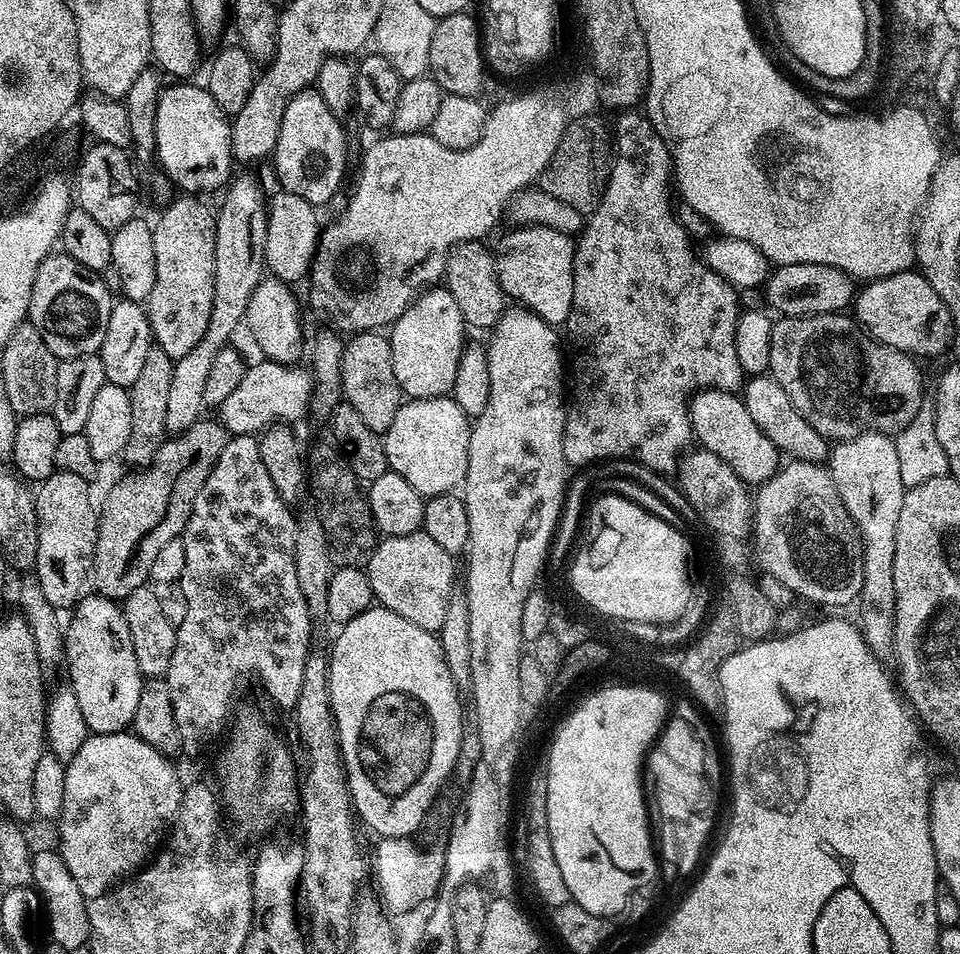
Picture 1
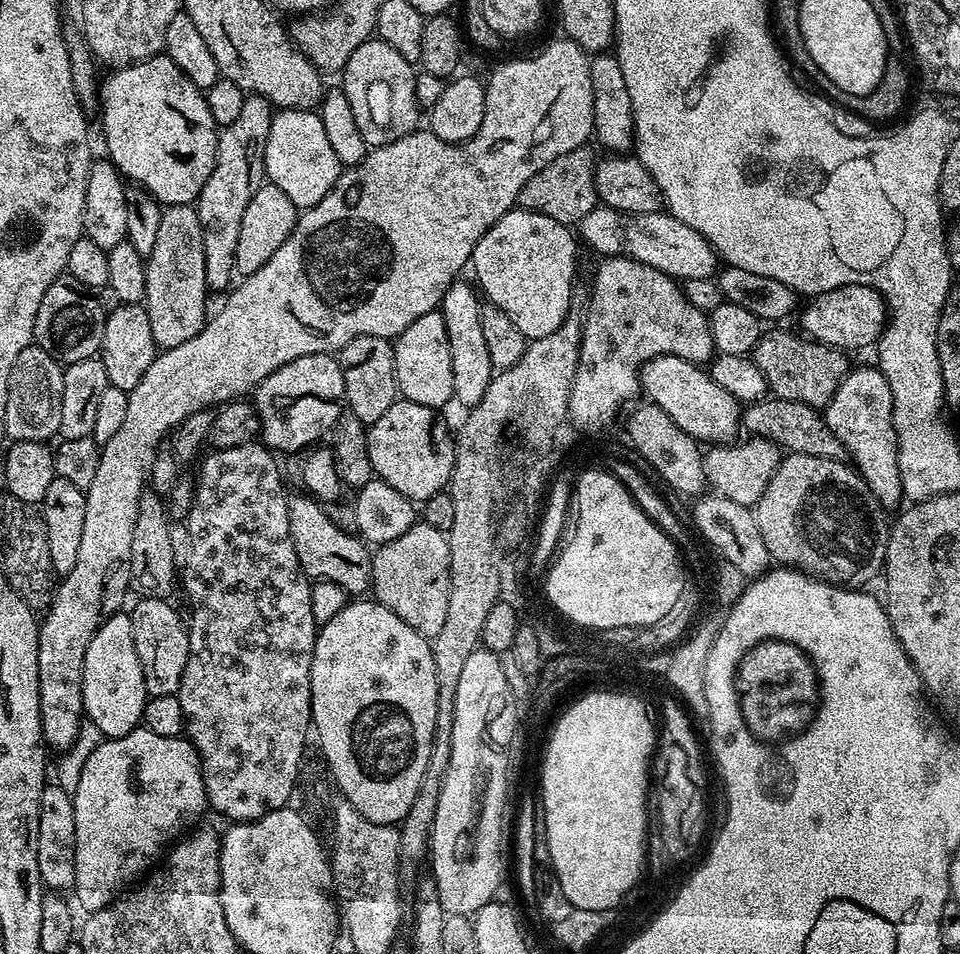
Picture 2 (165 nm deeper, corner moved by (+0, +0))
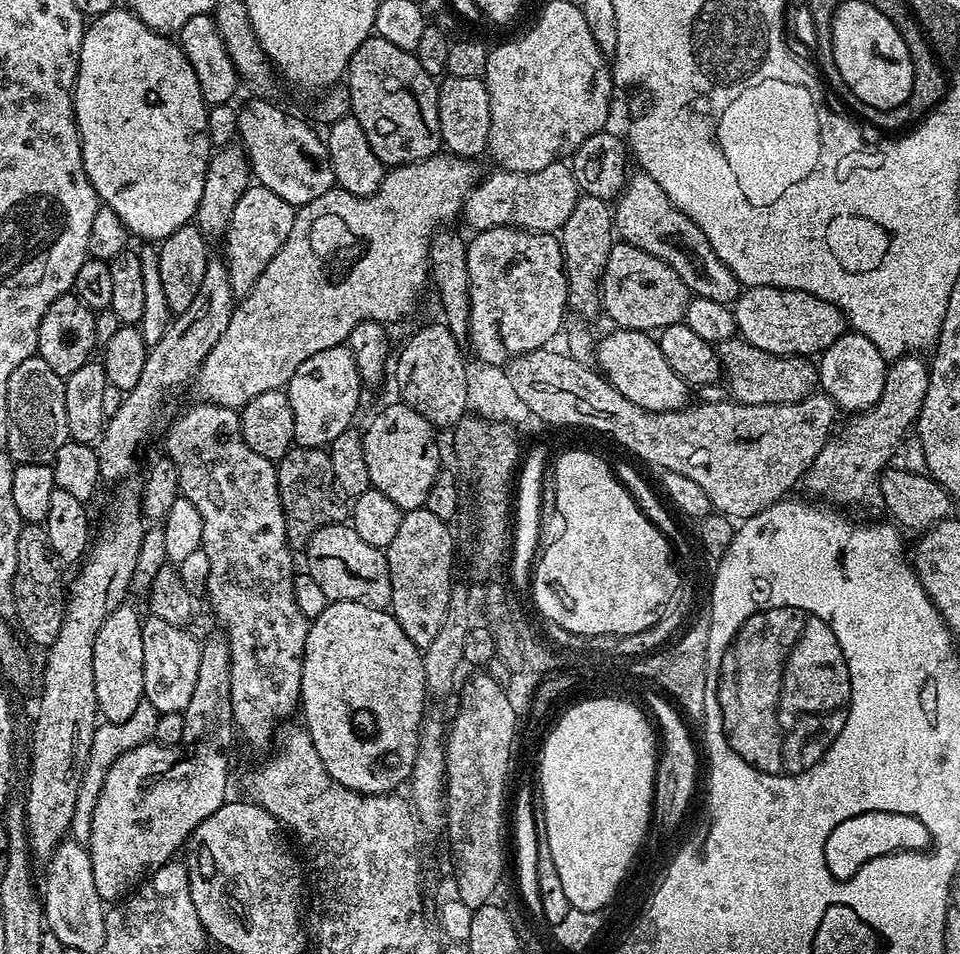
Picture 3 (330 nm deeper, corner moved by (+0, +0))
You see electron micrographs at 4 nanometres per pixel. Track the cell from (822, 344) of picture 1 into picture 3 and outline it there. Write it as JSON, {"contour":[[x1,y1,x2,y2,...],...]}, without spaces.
{"contour":[[739,338,722,342,718,351,726,387,737,404,796,404,817,391,818,368,811,359,770,354]]}

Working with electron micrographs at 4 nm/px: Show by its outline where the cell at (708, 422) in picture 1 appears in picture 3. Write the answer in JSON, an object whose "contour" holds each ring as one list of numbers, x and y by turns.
{"contour":[[616,328,609,336,599,337,595,345,596,368,599,375,604,376,622,394,622,398,630,398,634,406,642,406,642,410,665,412,685,407,690,400,690,386,674,370,670,370,670,362,662,355,659,339,647,332]]}

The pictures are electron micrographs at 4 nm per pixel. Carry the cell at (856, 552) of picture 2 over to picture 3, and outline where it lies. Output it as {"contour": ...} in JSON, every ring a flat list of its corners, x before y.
{"contour":[[920,354,901,356,888,364,882,398,864,412,855,413,841,432,839,429,829,436,826,446,822,446,818,458,814,458,805,472,802,484,813,492,813,497,832,506,845,504,848,508,884,508,879,490,881,472,893,463,892,455,901,451,902,445,909,439,908,432,910,436,920,416,922,402,926,398,929,367,929,361]]}

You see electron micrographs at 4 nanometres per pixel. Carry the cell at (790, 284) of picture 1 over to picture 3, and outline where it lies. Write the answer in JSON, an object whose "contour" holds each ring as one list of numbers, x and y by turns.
{"contour":[[637,171,629,175,624,191,616,197,614,228,623,243,638,246,638,250,646,250,646,254,654,254,659,260,666,262,666,266,670,266,670,270,674,270,674,274,678,274,678,278,686,282,692,296,711,298,714,302,722,302,729,306,735,305,736,299,740,297,742,291,740,280,726,267,722,258,714,254,706,234,702,234,696,223,686,214,682,214,682,210,678,210,674,202,670,202,670,198,666,198,666,190,662,190,662,186,658,186,658,182,654,182,654,178,650,178,644,172]]}

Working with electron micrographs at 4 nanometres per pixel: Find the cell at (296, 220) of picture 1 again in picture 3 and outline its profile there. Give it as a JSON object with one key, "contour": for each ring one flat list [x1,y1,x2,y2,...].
{"contour":[[259,182,253,183,238,198,238,206,230,214,230,222,222,237,222,259,230,276,233,297,239,298,254,290,254,282,262,278,262,270,270,266,270,258,282,250,282,242,290,238,290,226,294,226,296,208,290,202,278,198,274,190,266,190]]}

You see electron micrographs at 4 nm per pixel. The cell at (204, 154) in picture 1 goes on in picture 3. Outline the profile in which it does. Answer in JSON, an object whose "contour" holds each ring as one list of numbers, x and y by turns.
{"contour":[[124,6,114,7,95,17,84,30,82,54,76,75,76,88,72,91,72,101,82,146,84,172,90,178,101,205,114,210,114,214,122,218,122,222,133,237,141,236,139,239,144,242,159,242,165,240,170,234,174,234,174,230,178,230,195,217,198,202,202,198,202,186,206,182,208,161,214,151,212,143,208,140,209,105,205,104,202,98,202,90,198,86,198,74,194,74,194,66,190,66,186,54,171,35,155,32,153,28,146,27,133,12,128,11]]}

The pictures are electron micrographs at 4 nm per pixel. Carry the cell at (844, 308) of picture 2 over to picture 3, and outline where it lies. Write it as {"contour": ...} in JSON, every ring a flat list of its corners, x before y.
{"contour":[[778,286,745,287,734,305,739,339,779,356,815,357,846,331,844,311,814,294]]}

